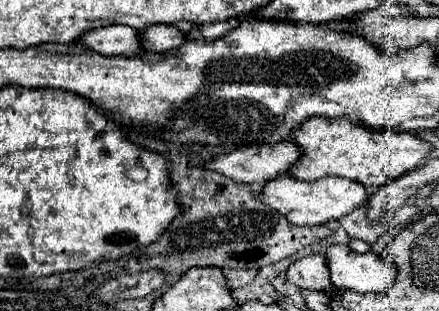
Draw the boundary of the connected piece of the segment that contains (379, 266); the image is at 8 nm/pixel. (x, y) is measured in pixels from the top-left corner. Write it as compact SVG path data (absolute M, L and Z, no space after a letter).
M331 244L325 250L325 258L335 288L379 294L385 292L395 278L395 272L373 252L357 254L349 250L349 246Z

